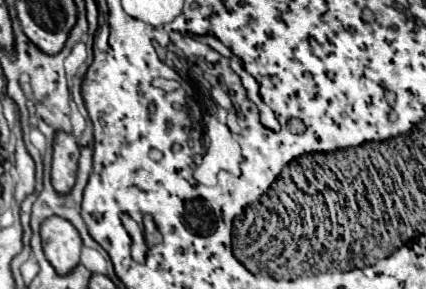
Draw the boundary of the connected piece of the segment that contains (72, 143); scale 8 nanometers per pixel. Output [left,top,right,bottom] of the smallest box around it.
[51,131,79,193]

